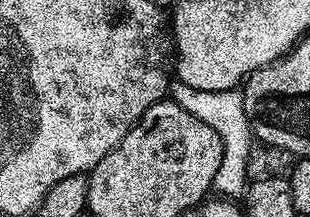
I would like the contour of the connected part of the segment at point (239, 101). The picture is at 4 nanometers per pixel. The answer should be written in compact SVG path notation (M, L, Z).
M177 84L172 87L171 98L183 108L187 108L187 112L191 112L191 116L199 116L199 120L203 120L208 126L215 128L215 132L221 137L223 160L219 164L219 172L215 172L213 190L221 193L218 194L221 196L240 195L247 186L248 152L255 143L253 129L249 126L245 111L244 93L237 88L225 93L201 93L196 88Z

